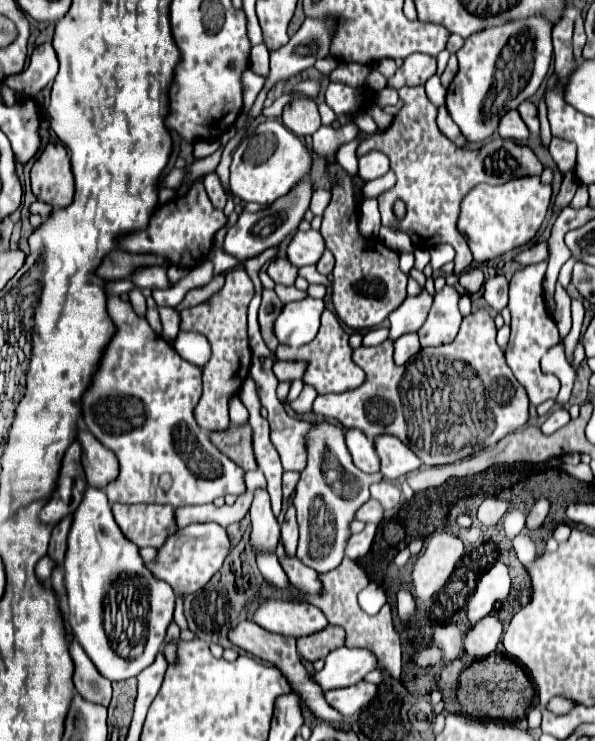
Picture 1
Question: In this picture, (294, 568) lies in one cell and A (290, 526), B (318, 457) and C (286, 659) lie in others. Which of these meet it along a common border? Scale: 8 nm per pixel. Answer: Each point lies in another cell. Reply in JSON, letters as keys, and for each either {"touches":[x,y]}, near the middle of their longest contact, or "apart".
{"A":{"touches":[284,549]},"B":{"touches":[305,564]},"C":"apart"}

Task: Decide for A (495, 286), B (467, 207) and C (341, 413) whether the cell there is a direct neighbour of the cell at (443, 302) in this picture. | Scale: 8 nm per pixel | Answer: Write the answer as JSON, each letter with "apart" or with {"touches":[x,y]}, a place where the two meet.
{"A":"apart","B":"apart","C":{"touches":[446,342]}}

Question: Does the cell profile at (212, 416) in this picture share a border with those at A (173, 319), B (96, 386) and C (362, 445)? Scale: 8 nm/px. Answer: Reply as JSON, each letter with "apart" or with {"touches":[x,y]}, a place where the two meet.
{"A":{"touches":[179,321]},"B":{"touches":[196,404]},"C":"apart"}

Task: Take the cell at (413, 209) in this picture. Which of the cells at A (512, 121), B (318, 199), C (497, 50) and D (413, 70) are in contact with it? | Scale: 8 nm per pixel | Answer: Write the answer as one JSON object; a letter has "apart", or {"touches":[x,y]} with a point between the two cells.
{"A":{"touches":[507,138]},"B":"apart","C":{"touches":[487,140]},"D":{"touches":[410,85]}}

